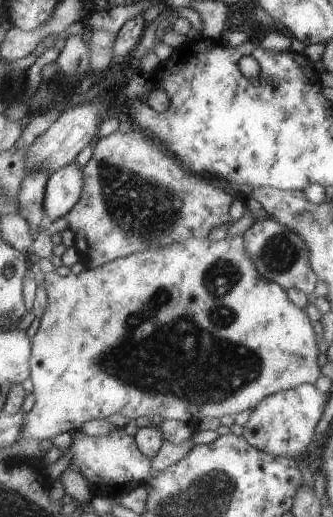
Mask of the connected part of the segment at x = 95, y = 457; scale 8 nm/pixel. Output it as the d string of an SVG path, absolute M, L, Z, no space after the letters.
M115 427L109 433L89 436L78 430L70 435L71 444L60 446L60 452L68 450L73 454L73 464L79 466L81 474L89 482L91 494L102 495L110 499L128 494L149 481L152 476L152 459L148 458L137 445L136 439L126 434L123 427Z

